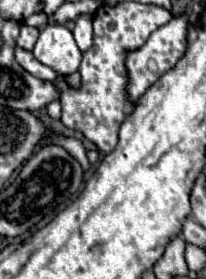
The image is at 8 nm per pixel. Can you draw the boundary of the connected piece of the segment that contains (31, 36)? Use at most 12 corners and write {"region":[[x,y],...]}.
{"region":[[23,23],[17,45],[31,51],[39,29]]}

